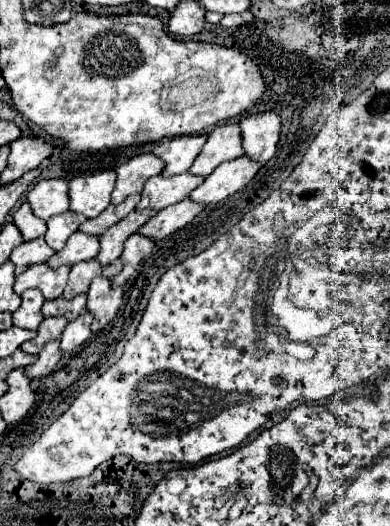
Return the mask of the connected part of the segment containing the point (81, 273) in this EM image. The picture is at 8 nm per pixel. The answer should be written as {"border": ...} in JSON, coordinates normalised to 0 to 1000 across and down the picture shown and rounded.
{"border":[[[241,492],[236,496],[210,496],[210,500],[195,500],[185,511],[179,511],[179,530],[174,530],[174,542],[164,549],[164,568],[185,568],[190,561],[205,561],[205,557],[221,557],[236,530],[241,527],[277,527],[287,530],[297,519],[313,515],[313,496],[297,492],[297,500],[287,500],[277,511],[256,508]]]}

